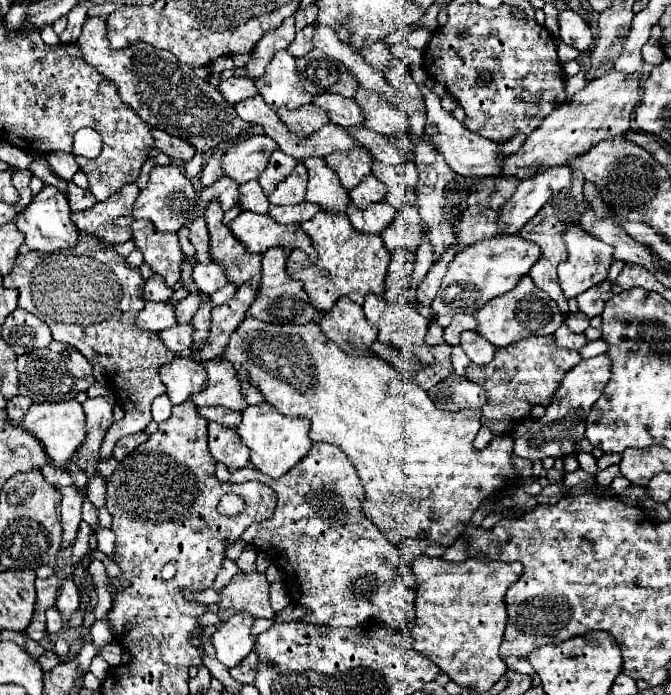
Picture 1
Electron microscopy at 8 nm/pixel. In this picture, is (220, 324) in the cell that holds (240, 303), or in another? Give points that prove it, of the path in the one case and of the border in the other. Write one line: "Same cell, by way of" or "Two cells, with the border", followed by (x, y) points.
Same cell, by way of (224, 324)

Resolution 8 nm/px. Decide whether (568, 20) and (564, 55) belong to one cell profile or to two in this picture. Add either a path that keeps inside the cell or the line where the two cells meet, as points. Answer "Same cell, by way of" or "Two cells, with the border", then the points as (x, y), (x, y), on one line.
Two cells, with the border (559, 40), (565, 42), (567, 46), (573, 46), (573, 48), (577, 48), (577, 50), (579, 50), (579, 52), (582, 52), (584, 55)

